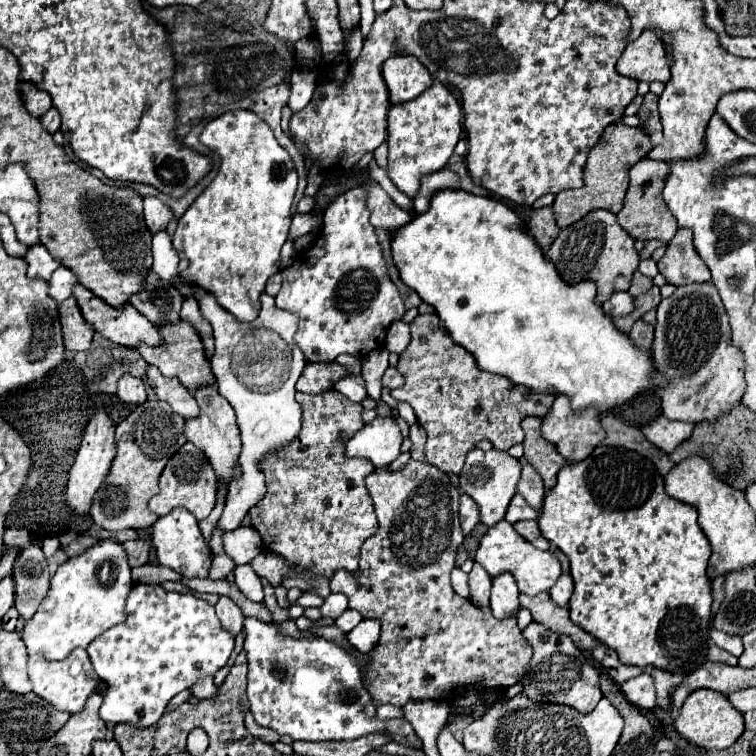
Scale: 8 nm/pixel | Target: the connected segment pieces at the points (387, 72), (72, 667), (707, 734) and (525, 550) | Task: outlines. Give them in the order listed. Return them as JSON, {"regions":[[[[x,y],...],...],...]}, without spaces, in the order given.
{"regions":[[[[391,56],[383,64],[383,80],[391,104],[409,102],[433,84],[429,70],[415,56]]],[[[75,648],[67,660],[53,662],[45,656],[31,656],[29,658],[29,678],[33,684],[33,692],[41,698],[45,698],[49,704],[53,704],[57,710],[67,710],[71,714],[81,712],[89,694],[95,690],[97,674],[93,670],[93,664],[83,648]]],[[[695,690],[693,694],[689,694],[689,698],[685,700],[677,720],[675,720],[675,728],[677,732],[687,738],[689,742],[707,748],[707,750],[725,750],[731,744],[735,744],[735,740],[739,740],[739,736],[743,734],[743,716],[741,712],[737,712],[729,698],[723,696],[721,692],[715,690]]],[[[501,520],[499,524],[495,524],[487,530],[487,534],[483,536],[483,540],[477,548],[475,562],[481,564],[489,572],[489,576],[497,576],[501,572],[511,572],[517,580],[519,592],[529,594],[529,596],[547,592],[561,574],[559,560],[549,550],[537,550],[531,542],[523,540],[523,536],[519,536],[507,520]]]]}

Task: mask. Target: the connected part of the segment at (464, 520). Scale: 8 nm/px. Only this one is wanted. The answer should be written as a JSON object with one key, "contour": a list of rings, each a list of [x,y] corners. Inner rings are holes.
{"contour":[[[461,494],[459,516],[461,516],[461,528],[463,528],[463,534],[469,534],[469,532],[479,524],[479,510],[477,510],[477,504],[471,502],[467,494]]]}

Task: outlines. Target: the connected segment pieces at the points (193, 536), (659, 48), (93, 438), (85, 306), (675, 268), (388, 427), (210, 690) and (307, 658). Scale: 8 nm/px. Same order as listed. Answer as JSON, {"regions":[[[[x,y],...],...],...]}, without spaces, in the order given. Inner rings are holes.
{"regions":[[[[175,508],[167,516],[161,516],[153,524],[153,546],[157,550],[157,560],[161,566],[171,568],[185,578],[207,578],[211,566],[211,550],[205,544],[199,522],[191,512],[183,508]]],[[[645,30],[635,42],[627,44],[617,60],[617,72],[637,82],[667,82],[671,72],[667,66],[665,46],[655,30]]],[[[97,412],[89,420],[89,424],[87,424],[87,430],[85,430],[83,440],[81,440],[81,448],[79,448],[77,458],[75,458],[75,464],[73,464],[71,472],[69,472],[67,504],[69,504],[71,510],[75,510],[79,514],[89,512],[93,494],[103,484],[103,480],[105,480],[105,476],[107,476],[109,468],[111,468],[113,458],[115,458],[115,426],[113,426],[111,418],[105,412]]],[[[77,284],[73,288],[73,296],[81,308],[81,314],[83,318],[99,332],[103,334],[105,338],[109,338],[111,342],[117,342],[117,344],[123,344],[127,348],[135,348],[139,342],[145,342],[147,346],[159,346],[161,344],[161,338],[159,338],[159,330],[139,312],[135,312],[135,308],[131,308],[131,304],[127,302],[123,310],[119,308],[111,308],[107,302],[99,300],[95,294],[87,292],[87,288],[83,288],[81,284]]],[[[679,228],[673,240],[667,244],[667,252],[657,262],[659,272],[665,276],[665,280],[673,286],[683,284],[695,284],[695,282],[711,282],[709,268],[699,258],[691,230]]],[[[375,418],[345,440],[345,454],[367,458],[375,468],[387,468],[401,454],[401,430],[395,418]]],[[[207,676],[207,678],[201,678],[193,684],[193,694],[197,700],[201,698],[213,698],[217,694],[217,686],[213,684],[213,676]]],[[[245,618],[245,624],[243,624],[243,630],[247,634],[245,638],[245,654],[247,654],[247,660],[249,660],[249,676],[247,676],[247,700],[249,700],[249,706],[251,706],[251,714],[255,718],[255,722],[259,726],[267,726],[271,730],[275,730],[279,736],[287,734],[291,736],[293,740],[355,740],[355,738],[361,738],[365,734],[373,734],[373,732],[387,732],[395,742],[399,744],[405,744],[405,746],[411,746],[411,748],[421,748],[421,740],[419,736],[413,732],[411,724],[405,720],[405,718],[397,718],[397,720],[387,720],[387,722],[381,722],[379,718],[375,718],[375,704],[371,700],[371,696],[367,696],[367,690],[363,686],[363,678],[359,676],[359,664],[357,664],[357,658],[355,654],[349,652],[349,648],[337,644],[337,642],[331,642],[331,640],[325,640],[325,638],[293,638],[293,636],[285,636],[277,626],[275,628],[269,628],[269,624],[257,620],[257,618]]]]}

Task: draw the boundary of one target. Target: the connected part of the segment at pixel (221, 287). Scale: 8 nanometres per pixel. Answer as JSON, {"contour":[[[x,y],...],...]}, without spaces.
{"contour":[[[247,110],[227,112],[217,120],[209,122],[207,128],[201,132],[201,142],[219,152],[221,168],[215,180],[207,186],[207,190],[191,204],[191,208],[177,222],[173,246],[181,256],[179,274],[197,288],[213,294],[217,302],[239,322],[253,322],[259,316],[261,308],[259,296],[265,292],[267,280],[277,274],[281,266],[279,252],[287,240],[291,224],[291,206],[299,182],[295,164],[287,150],[279,146],[271,128],[267,128],[267,124],[259,120],[259,116]]]}

